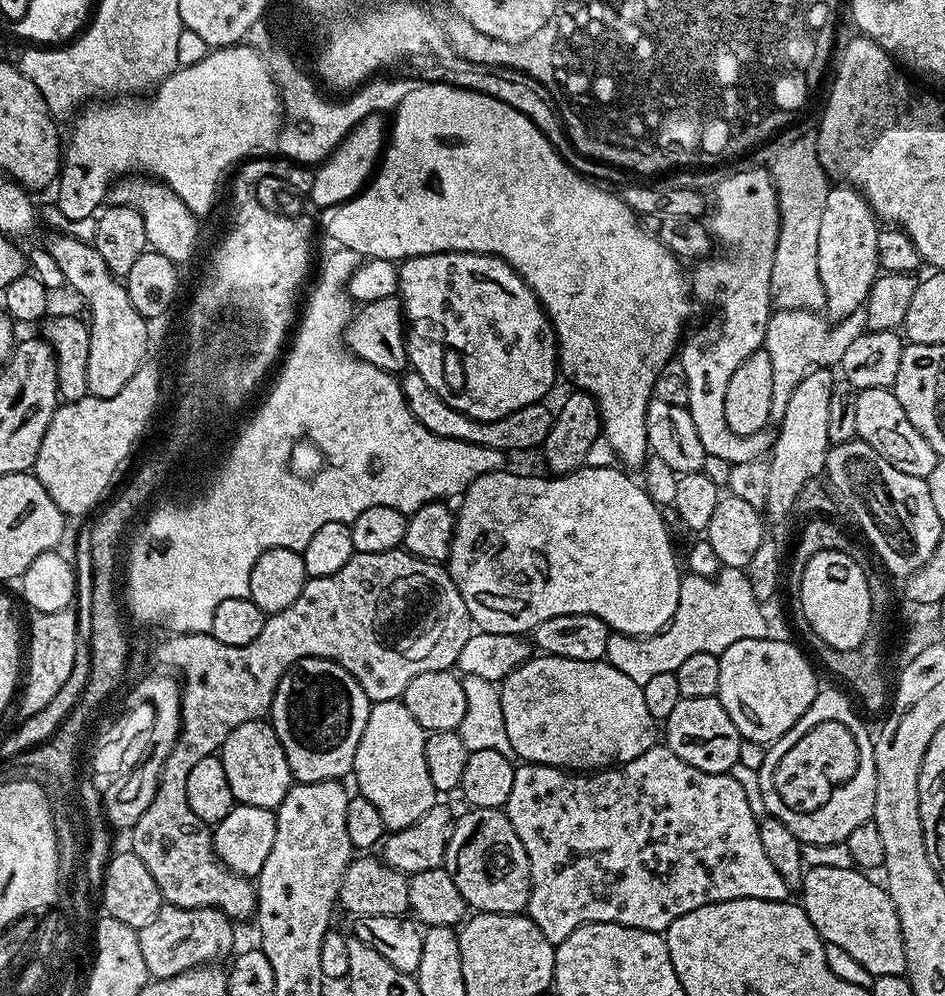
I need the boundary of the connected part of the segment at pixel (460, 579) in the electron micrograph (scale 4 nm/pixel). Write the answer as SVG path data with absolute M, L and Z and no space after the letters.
M616 466L607 468L579 468L568 476L553 475L552 480L543 480L540 476L519 476L516 472L501 470L479 476L469 488L462 493L459 501L460 512L455 513L456 528L452 532L452 545L446 561L446 567L458 594L462 594L462 602L466 602L466 610L470 614L473 625L481 632L520 636L531 633L542 622L555 616L566 614L590 614L594 618L602 618L613 633L621 636L652 636L668 627L678 610L680 601L680 582L682 568L676 565L676 552L672 549L672 536L668 533L668 524L664 521L661 505L648 495L647 488L631 480L627 471Z

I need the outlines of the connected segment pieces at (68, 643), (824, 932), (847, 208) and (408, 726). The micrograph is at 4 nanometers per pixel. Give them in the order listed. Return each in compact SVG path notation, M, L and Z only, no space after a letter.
M75 607L71 608L63 608L62 610L54 610L53 612L37 612L35 615L31 617L32 620L32 629L27 629L26 632L26 675L23 677L22 680L22 691L19 693L18 696L18 704L20 700L20 715L19 719L21 721L30 718L31 715L38 713L40 710L45 709L50 702L54 700L54 694L58 693L58 690L65 685L66 680L70 678L70 672L74 667L74 654L75 654L75 644L78 642L78 622L76 621L76 610Z
M818 866L808 868L802 881L802 907L818 930L825 944L842 946L854 962L862 962L873 978L906 973L906 950L894 902L890 902L887 887L871 880L871 875L851 868Z
M847 186L829 187L818 229L818 278L822 278L823 311L828 320L846 319L867 303L870 286L882 272L878 262L880 229L872 207L861 192Z
M403 699L373 703L370 718L366 718L366 730L362 730L362 742L358 742L358 754L354 754L351 775L356 776L359 795L374 802L378 814L382 814L385 829L392 832L401 832L406 826L418 822L438 803L436 787L434 782L430 782L430 770L426 770L425 735L424 728L414 722L414 714L406 710Z

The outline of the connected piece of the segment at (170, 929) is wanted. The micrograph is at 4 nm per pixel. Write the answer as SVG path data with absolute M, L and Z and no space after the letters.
M161 903L154 919L138 930L138 947L142 949L149 977L165 980L191 968L220 962L223 956L231 957L237 947L232 928L235 928L233 921L217 908L183 908Z

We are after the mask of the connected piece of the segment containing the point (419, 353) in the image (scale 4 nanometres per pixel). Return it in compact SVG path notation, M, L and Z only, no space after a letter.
M439 252L429 256L412 256L399 265L400 290L398 299L404 305L404 319L406 321L406 339L408 342L408 362L418 374L426 378L433 386L439 385L439 372L448 371L450 358L452 357L456 368L460 371L460 389L457 392L447 393L448 405L462 414L466 414L469 420L497 420L506 418L506 414L514 414L514 410L522 410L522 406L539 404L545 399L544 395L551 390L558 380L558 353L556 350L556 333L552 331L552 324L548 315L544 312L540 299L533 294L530 286L526 286L524 279L502 258L487 256L481 252Z

